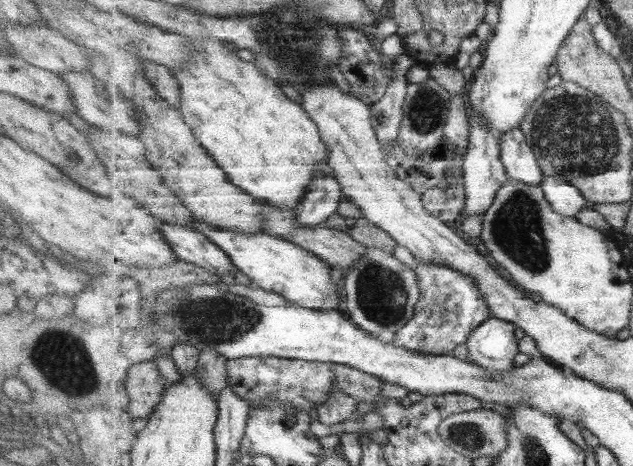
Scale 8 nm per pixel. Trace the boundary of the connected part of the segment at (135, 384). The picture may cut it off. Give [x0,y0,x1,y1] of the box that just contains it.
[124,360,169,420]

